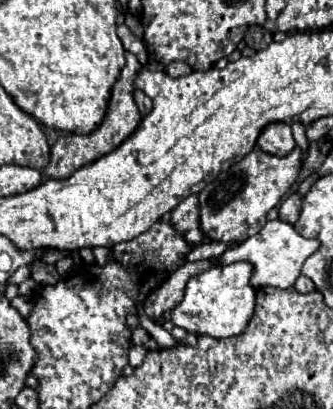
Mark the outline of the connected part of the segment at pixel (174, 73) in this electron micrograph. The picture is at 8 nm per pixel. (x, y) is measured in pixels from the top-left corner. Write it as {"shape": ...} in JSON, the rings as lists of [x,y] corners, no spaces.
{"shape":[[[176,61],[168,64],[166,66],[166,72],[169,76],[173,78],[180,77],[182,75],[185,75],[186,73],[190,73],[192,70],[190,66],[188,66],[183,61]]]}

